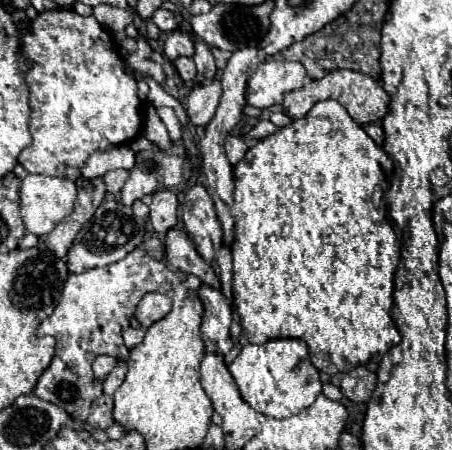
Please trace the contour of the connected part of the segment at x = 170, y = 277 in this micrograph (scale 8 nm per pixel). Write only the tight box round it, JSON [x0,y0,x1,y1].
[39,248,175,384]

